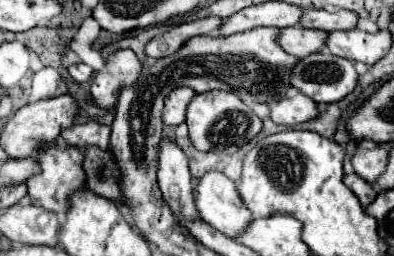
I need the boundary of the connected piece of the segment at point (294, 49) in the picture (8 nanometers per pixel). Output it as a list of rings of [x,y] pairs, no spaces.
[[[296,25],[296,27],[288,27],[288,29],[280,29],[278,45],[286,53],[302,59],[304,55],[320,51],[320,47],[324,47],[326,37],[328,37],[326,31],[314,31],[314,29],[304,29],[304,27]]]

